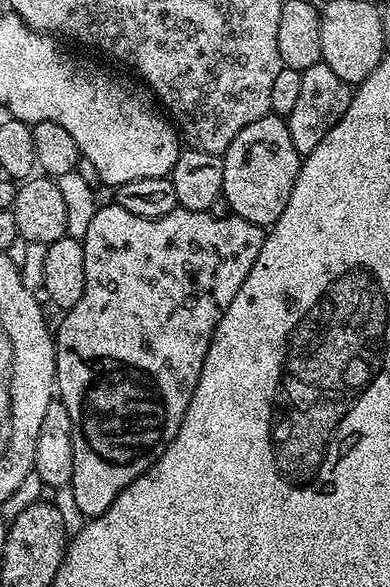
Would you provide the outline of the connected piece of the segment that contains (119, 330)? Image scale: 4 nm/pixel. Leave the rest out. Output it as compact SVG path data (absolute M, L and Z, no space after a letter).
M116 203L102 204L97 210L95 219L91 219L87 227L87 235L81 241L83 247L83 271L85 286L83 299L75 303L64 314L61 326L55 329L55 344L57 347L57 384L56 392L59 399L67 407L67 415L71 415L73 424L73 480L75 503L79 511L83 511L86 519L103 515L111 503L131 482L141 473L145 473L156 463L159 455L175 439L179 427L183 423L183 415L191 403L191 395L195 395L195 387L199 383L199 375L203 371L203 363L207 359L207 347L213 338L219 319L231 307L231 299L235 299L235 291L243 287L243 279L251 271L251 263L265 242L266 230L262 226L251 223L247 219L230 215L223 219L215 219L208 213L191 211L190 209L175 208L162 217L140 217L131 215L131 211L123 211Z

